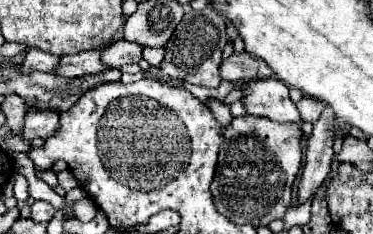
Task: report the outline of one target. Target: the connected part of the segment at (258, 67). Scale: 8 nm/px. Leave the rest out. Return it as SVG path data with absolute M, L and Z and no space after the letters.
M240 53L240 55L232 55L222 61L220 75L224 81L238 83L238 81L272 77L272 71L270 71L270 67L266 67L266 63L252 59L248 53Z

